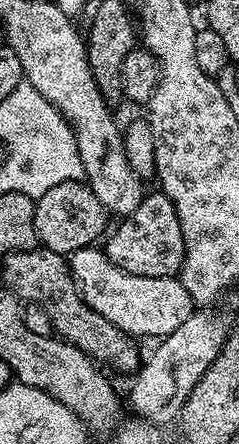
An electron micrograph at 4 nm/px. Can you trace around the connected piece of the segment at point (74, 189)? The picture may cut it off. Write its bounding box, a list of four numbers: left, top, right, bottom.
[34,180,108,255]

